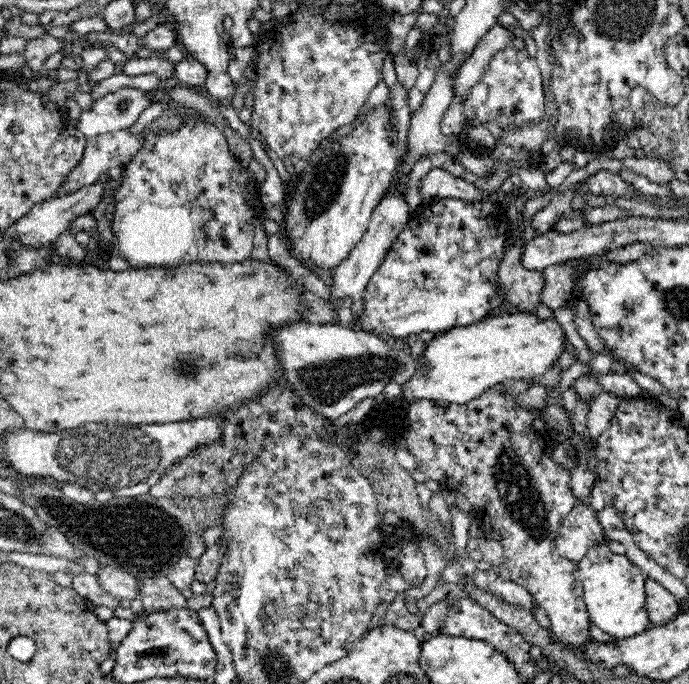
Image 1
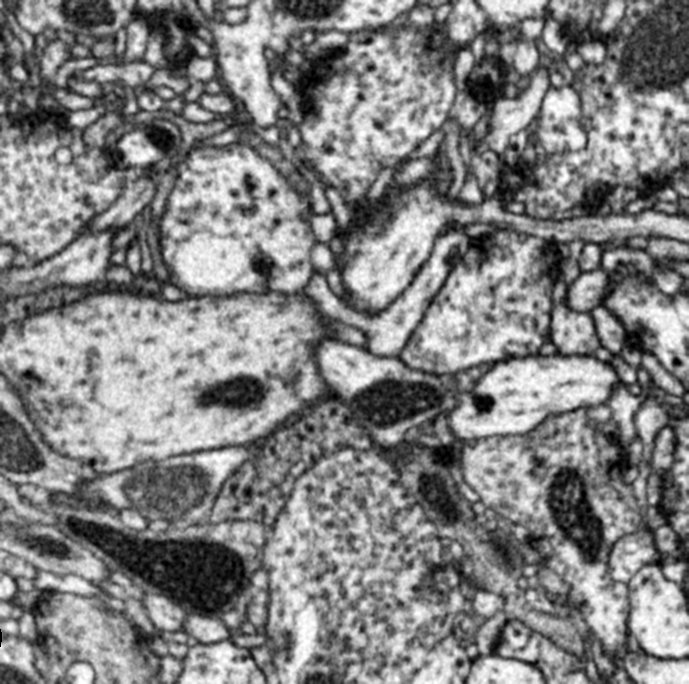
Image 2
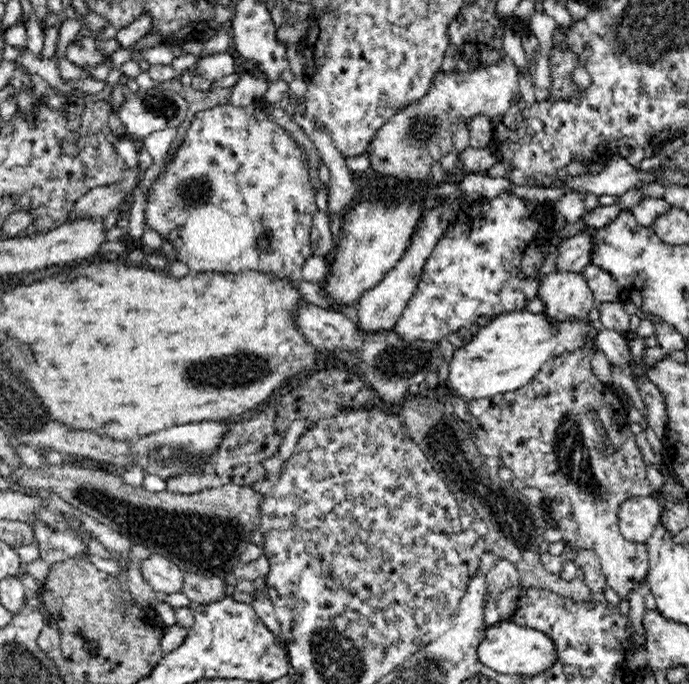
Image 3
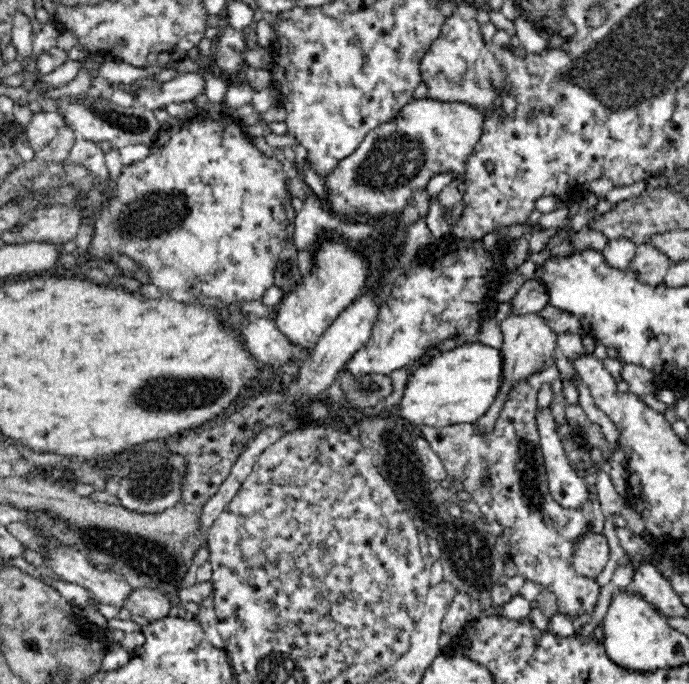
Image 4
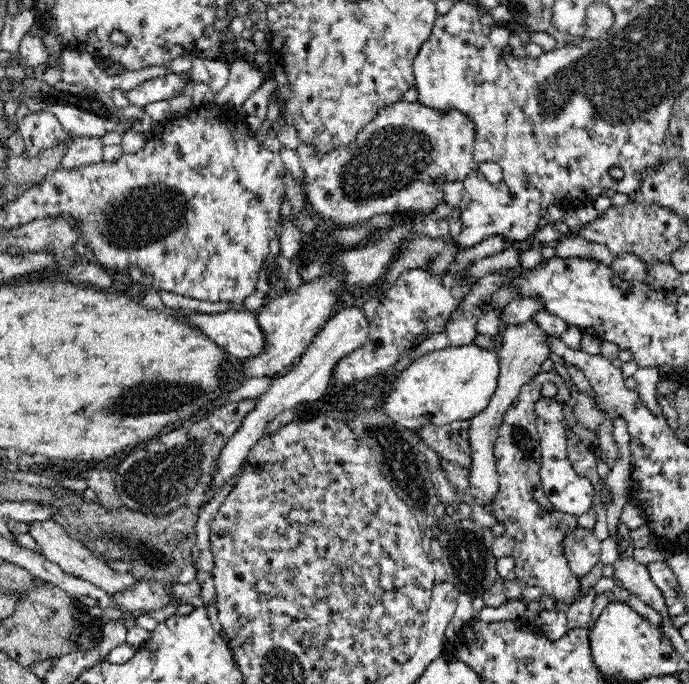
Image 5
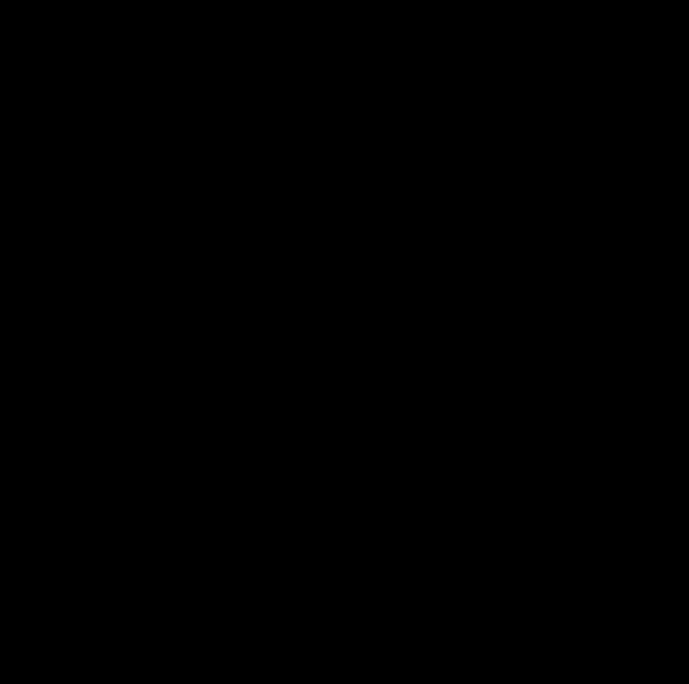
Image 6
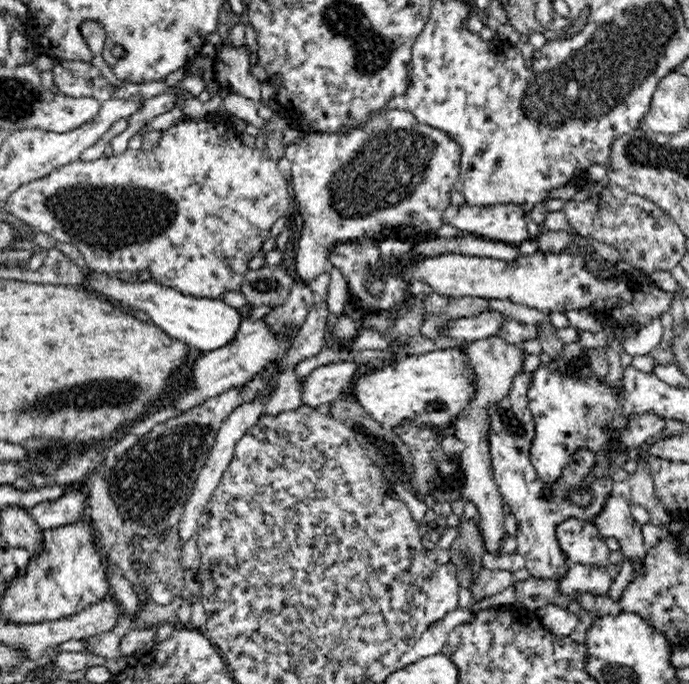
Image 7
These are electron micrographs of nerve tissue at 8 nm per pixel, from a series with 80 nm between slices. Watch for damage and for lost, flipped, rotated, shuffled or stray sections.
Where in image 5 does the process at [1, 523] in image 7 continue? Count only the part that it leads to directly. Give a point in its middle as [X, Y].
[74, 557]

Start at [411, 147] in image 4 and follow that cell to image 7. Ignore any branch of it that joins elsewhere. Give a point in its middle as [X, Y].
[390, 180]

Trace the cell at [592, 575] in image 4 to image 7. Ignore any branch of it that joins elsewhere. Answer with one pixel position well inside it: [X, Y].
[581, 542]

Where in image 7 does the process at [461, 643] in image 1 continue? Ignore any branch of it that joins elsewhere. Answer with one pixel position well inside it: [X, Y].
[430, 679]

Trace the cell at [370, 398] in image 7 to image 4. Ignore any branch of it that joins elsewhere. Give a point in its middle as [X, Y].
[452, 389]

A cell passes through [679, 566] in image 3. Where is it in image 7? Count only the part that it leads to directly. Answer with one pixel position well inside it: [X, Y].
[631, 661]

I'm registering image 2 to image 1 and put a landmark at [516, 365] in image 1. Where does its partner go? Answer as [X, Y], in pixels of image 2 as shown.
[583, 400]

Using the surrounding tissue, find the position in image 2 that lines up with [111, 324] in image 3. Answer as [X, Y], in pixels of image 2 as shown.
[104, 357]

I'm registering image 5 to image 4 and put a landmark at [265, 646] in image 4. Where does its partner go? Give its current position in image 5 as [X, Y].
[271, 641]

